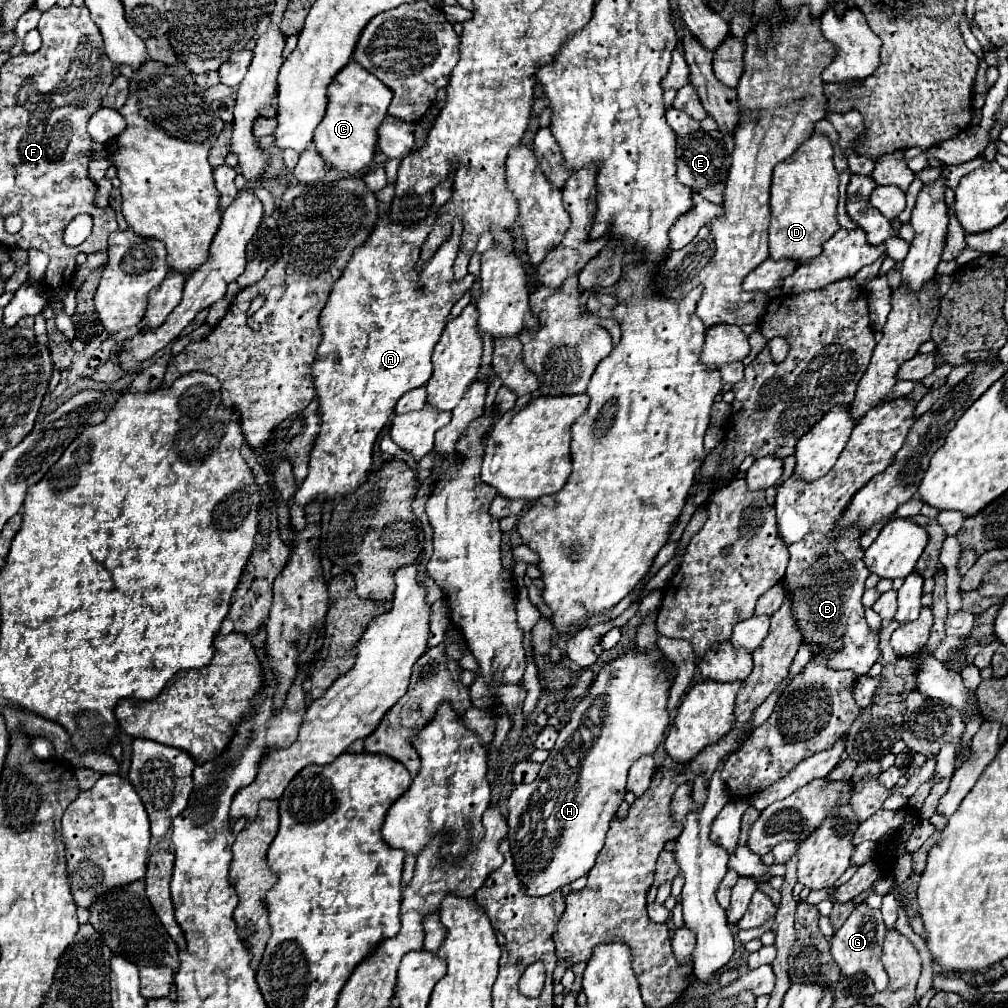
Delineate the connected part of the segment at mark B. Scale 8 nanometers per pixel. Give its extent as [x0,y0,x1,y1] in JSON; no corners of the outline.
[774,399,916,675]

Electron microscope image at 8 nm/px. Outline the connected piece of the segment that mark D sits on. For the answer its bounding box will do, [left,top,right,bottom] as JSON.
[770,135,840,265]

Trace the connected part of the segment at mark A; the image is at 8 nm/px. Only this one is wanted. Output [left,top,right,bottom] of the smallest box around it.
[290,209,474,531]

